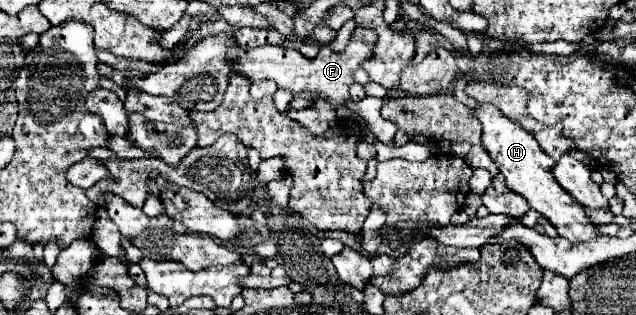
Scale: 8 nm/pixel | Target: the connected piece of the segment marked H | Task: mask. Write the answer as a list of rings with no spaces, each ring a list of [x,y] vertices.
[[[480,103],[474,115],[482,121],[482,145],[494,159],[500,173],[504,175],[508,189],[522,195],[528,201],[528,205],[536,209],[540,215],[544,215],[556,227],[558,235],[568,239],[570,243],[576,243],[578,239],[600,237],[598,225],[594,225],[586,215],[588,209],[580,205],[570,193],[566,193],[566,189],[552,177],[552,173],[548,173],[548,161],[552,161],[552,157],[548,157],[540,149],[532,133],[506,119],[494,105],[488,103]]]

